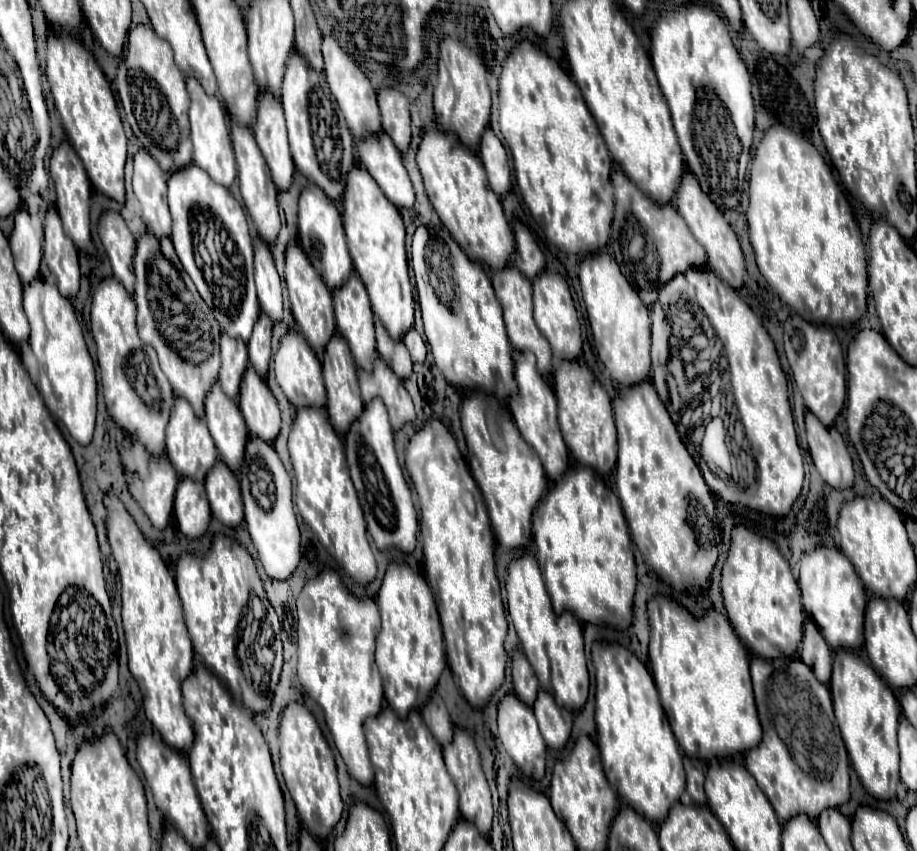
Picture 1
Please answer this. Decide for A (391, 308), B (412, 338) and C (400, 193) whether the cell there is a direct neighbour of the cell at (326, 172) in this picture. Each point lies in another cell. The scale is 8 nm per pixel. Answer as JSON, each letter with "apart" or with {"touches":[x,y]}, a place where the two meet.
{"A":{"touches":[345,182]},"B":"apart","C":{"touches":[355,153]}}

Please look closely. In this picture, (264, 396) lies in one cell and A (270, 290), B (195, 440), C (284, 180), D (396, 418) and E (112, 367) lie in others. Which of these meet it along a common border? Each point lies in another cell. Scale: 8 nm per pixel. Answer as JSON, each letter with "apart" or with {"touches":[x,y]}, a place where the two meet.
{"A":"apart","B":"apart","C":"apart","D":"apart","E":"apart"}

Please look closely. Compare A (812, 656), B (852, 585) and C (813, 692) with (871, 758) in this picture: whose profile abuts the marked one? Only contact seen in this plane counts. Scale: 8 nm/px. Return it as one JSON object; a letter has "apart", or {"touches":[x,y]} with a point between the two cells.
{"A":{"touches":[831,667]},"B":{"touches":[847,650]},"C":{"touches":[838,727]}}

